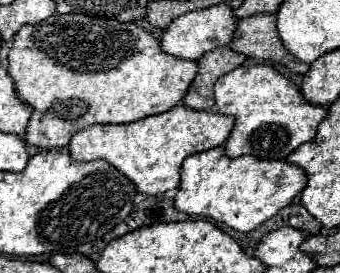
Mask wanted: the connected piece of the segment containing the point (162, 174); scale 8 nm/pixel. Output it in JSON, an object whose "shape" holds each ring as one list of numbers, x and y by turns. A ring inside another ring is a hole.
{"shape":[[183,104,171,108,169,112,147,116,131,124,95,124,77,132,69,142,71,158,83,160,107,160,119,172,123,172,137,190,143,194,163,194,179,186,179,168,183,160,191,154,205,152,209,148,221,146,231,130,235,118,219,112,201,112,187,108]]}

